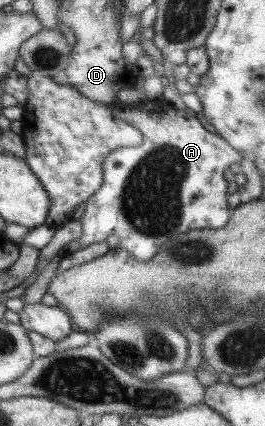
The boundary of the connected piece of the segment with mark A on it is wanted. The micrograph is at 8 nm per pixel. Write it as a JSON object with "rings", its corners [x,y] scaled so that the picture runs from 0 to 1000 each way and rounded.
{"rings":[[[615,230],[536,232],[506,249],[442,244],[438,251],[468,286],[528,305],[536,336],[521,345],[430,350],[400,366],[385,380],[385,432],[317,477],[317,498],[298,512],[309,552],[234,577],[219,596],[226,606],[355,568],[396,568],[408,554],[438,554],[445,582],[475,587],[517,615],[555,615],[608,573],[657,552],[687,549],[702,540],[838,535],[860,516],[868,491],[853,479],[857,427],[845,404],[879,380],[909,378],[909,362],[811,310],[770,303],[732,263],[706,254],[657,256],[649,244]]]}

